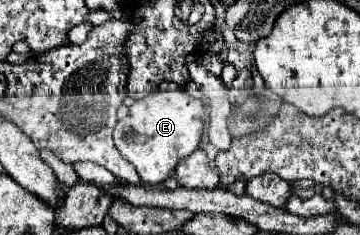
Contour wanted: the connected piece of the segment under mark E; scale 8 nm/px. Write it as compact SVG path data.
M166 84L160 92L152 92L134 102L130 116L120 120L114 128L114 144L120 154L136 166L142 182L156 186L170 176L178 160L186 158L200 146L204 124L206 104L200 98L192 98L182 86Z

